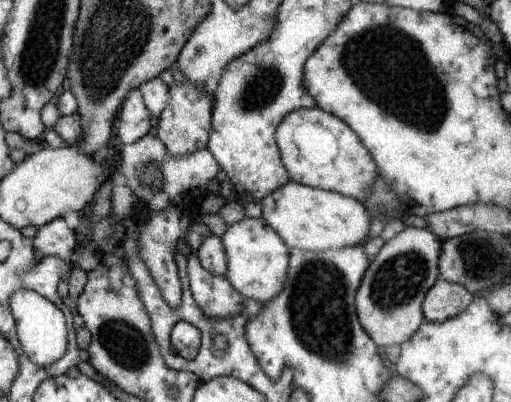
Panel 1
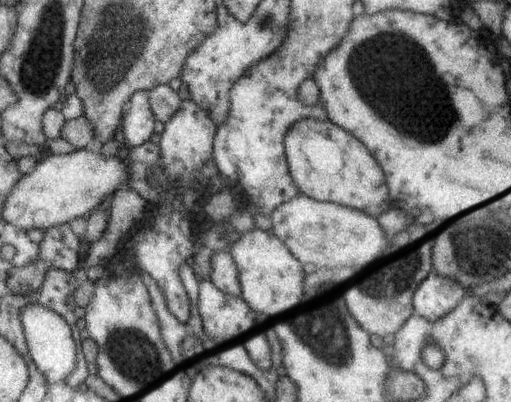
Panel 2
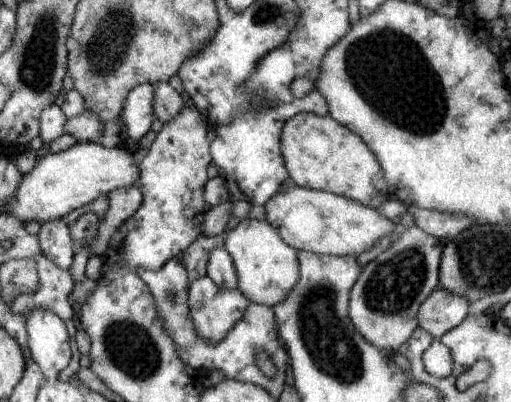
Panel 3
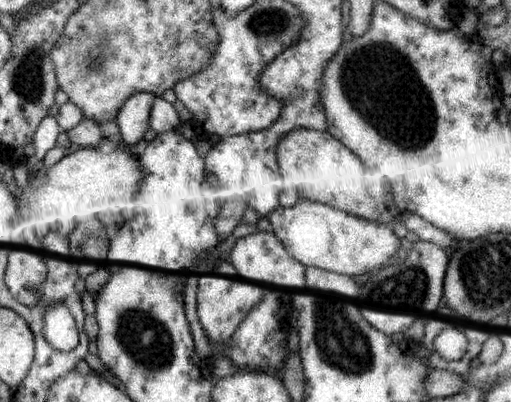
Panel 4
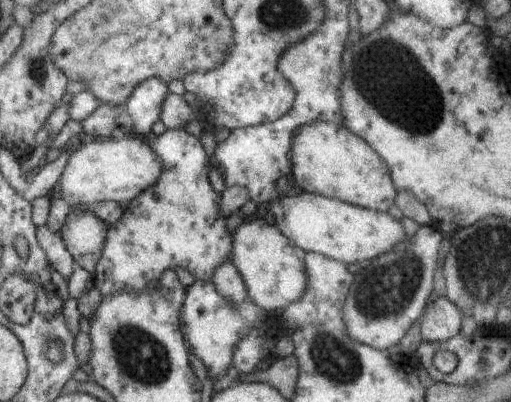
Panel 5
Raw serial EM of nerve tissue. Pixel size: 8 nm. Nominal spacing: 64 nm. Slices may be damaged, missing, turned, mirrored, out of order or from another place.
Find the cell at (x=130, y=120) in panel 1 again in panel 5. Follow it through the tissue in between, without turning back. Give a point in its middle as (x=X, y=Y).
(x=147, y=107)

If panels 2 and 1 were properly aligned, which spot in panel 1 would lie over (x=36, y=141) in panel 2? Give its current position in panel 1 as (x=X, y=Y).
(x=33, y=136)

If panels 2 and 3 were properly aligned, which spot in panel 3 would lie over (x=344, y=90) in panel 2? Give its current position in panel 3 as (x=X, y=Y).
(x=339, y=83)

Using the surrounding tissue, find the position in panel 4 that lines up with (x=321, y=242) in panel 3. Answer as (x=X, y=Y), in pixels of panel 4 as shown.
(x=324, y=257)

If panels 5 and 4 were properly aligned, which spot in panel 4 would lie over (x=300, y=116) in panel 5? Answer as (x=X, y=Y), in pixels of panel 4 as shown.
(x=292, y=126)

